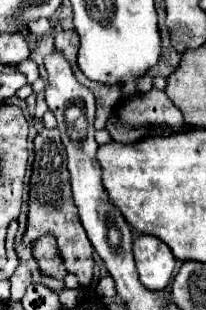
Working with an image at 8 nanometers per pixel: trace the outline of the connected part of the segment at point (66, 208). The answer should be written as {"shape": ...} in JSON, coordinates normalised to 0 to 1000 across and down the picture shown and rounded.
{"shape":[[[214,416],[165,448],[165,532],[155,532],[155,577],[146,577],[146,674],[136,674],[136,719],[126,752],[107,765],[117,790],[165,790],[165,777],[204,758],[252,758],[282,784],[291,829],[330,868],[330,881],[359,881],[398,926],[427,926],[447,913],[447,874],[456,874],[456,835],[447,835],[447,784],[417,765],[417,745],[388,719],[379,674],[350,648],[350,610],[340,610],[340,565],[320,545],[320,506],[311,506],[311,468],[291,448],[282,416]]]}

